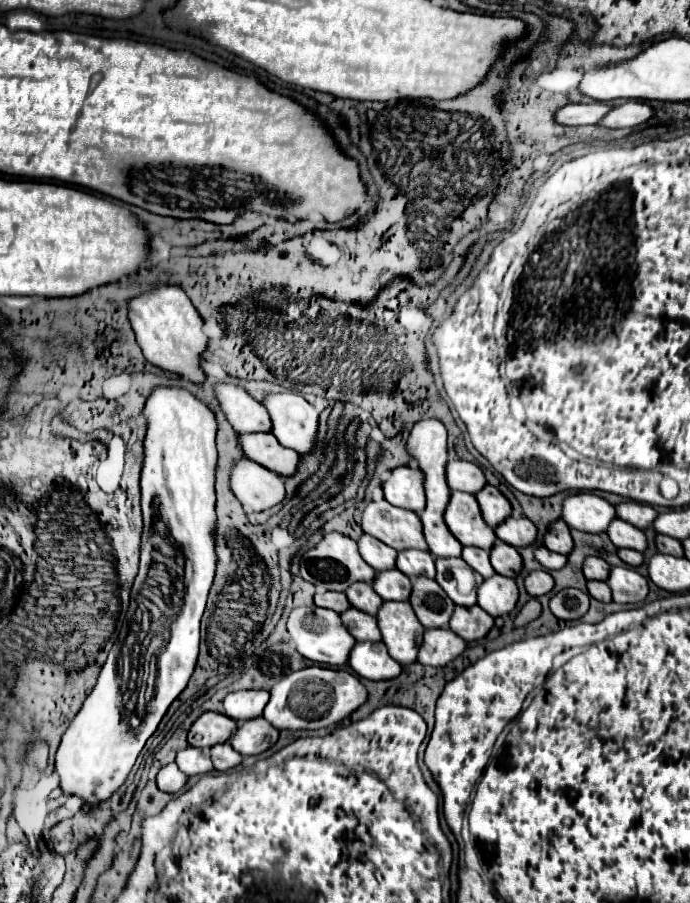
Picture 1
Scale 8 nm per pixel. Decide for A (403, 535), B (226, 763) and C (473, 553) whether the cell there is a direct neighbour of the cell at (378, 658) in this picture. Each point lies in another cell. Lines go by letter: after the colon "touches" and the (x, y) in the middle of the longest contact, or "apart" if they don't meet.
A: apart
B: apart
C: apart

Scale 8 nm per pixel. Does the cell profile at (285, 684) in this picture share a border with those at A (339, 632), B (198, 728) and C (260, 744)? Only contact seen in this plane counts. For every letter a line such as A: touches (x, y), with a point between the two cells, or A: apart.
A: touches (326, 665)
B: apart
C: touches (270, 723)

